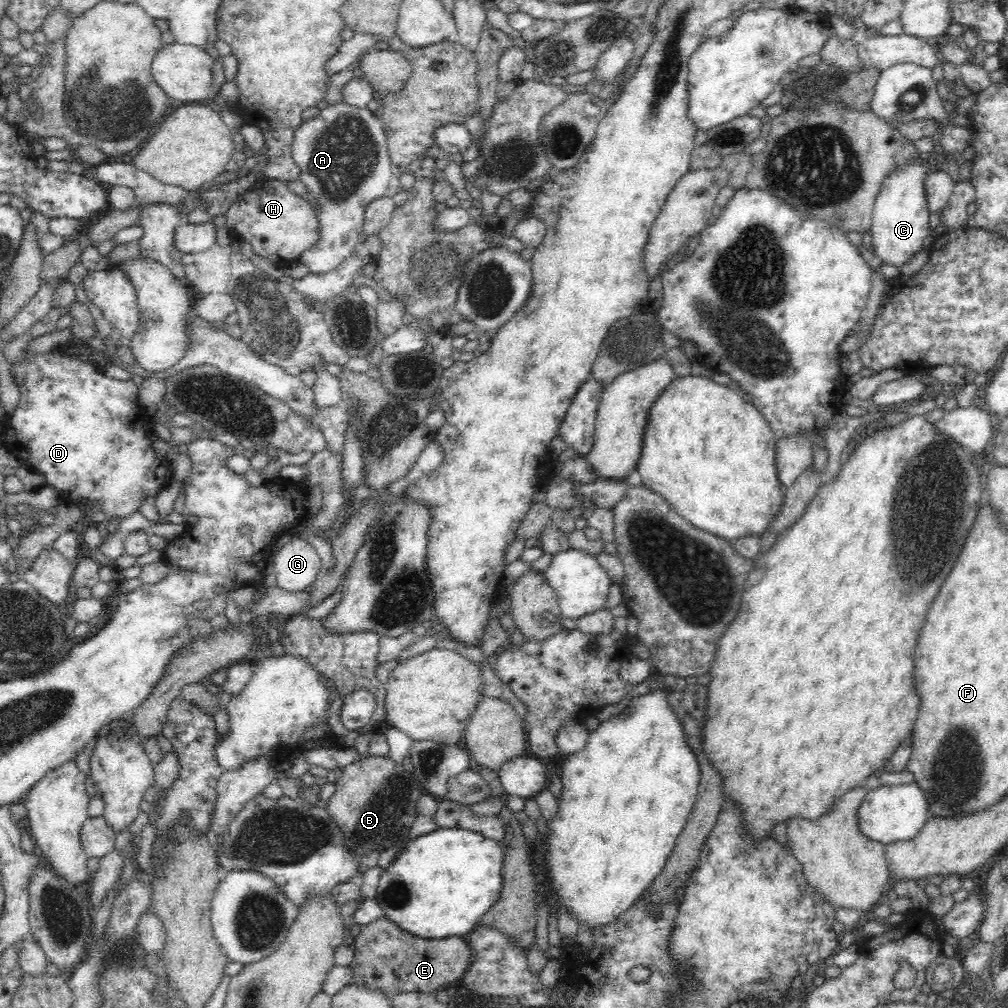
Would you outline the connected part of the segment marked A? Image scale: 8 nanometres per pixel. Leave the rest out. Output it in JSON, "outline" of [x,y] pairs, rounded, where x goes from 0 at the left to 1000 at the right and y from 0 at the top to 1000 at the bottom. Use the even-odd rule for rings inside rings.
{"outline":[[[339,100],[337,103],[325,104],[313,117],[302,120],[293,131],[289,155],[298,169],[297,180],[300,181],[309,198],[306,199],[315,216],[315,238],[302,248],[297,260],[304,263],[308,272],[319,274],[333,268],[355,244],[355,234],[361,230],[361,218],[365,202],[381,195],[387,186],[389,159],[385,150],[384,136],[375,116],[363,107],[355,107]]]}

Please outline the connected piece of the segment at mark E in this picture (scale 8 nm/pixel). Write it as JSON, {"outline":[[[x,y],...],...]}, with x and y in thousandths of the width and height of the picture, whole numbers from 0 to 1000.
{"outline":[[[385,910],[358,919],[358,925],[348,930],[351,950],[347,956],[350,972],[361,980],[376,980],[383,988],[398,984],[432,985],[442,978],[456,976],[469,945],[463,929],[417,931],[397,921]]]}

